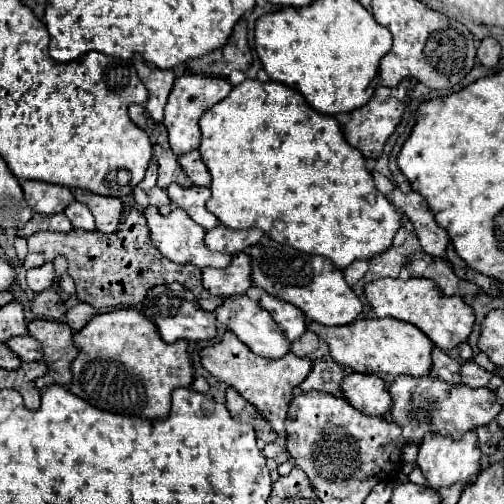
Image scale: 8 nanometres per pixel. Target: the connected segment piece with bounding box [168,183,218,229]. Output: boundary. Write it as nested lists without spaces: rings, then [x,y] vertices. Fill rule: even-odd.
[[[172,183],[168,187],[168,195],[176,207],[184,209],[188,213],[188,217],[192,221],[196,221],[198,225],[202,225],[204,229],[212,229],[218,225],[218,219],[206,209],[206,201],[210,199],[208,187],[192,185],[188,189],[182,189],[178,183]]]

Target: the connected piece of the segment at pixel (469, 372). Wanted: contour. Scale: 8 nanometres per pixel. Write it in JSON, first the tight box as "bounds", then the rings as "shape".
{"bounds":[460,361,502,391],"shape":[[[466,361],[460,365],[460,377],[462,377],[462,383],[466,383],[468,387],[486,387],[486,389],[492,389],[496,391],[500,385],[502,385],[502,377],[476,365],[474,361]]]}

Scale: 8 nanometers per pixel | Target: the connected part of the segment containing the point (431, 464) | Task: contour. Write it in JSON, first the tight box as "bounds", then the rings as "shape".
{"bounds":[418,431,480,491],"shape":[[[474,431],[466,433],[460,441],[452,441],[442,435],[426,435],[424,441],[418,445],[418,467],[422,475],[426,477],[428,485],[436,491],[444,487],[452,487],[456,483],[468,485],[468,481],[480,473],[480,449],[478,449],[478,437]]]}

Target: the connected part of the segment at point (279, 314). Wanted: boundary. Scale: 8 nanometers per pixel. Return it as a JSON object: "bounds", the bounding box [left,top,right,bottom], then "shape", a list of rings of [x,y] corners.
{"bounds":[260,293,306,341],"shape":[[[268,293],[262,295],[260,303],[262,303],[262,309],[266,309],[274,317],[274,321],[284,329],[290,341],[298,341],[306,333],[306,317],[298,307],[282,299],[276,299]]]}

